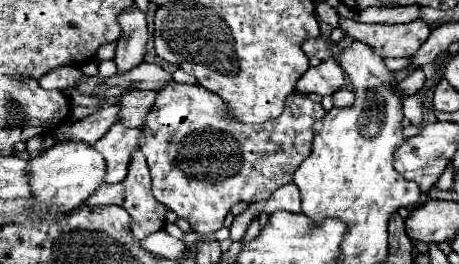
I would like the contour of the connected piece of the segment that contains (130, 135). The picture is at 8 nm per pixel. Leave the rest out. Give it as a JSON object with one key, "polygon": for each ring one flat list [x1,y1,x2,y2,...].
{"polygon":[[119,121,107,131,107,135,103,135,93,145,99,153,103,153,107,161,105,183,119,183,125,179,129,171,129,159,133,151,141,147,141,135,143,135,141,127,135,127,135,129,123,127,123,123]]}

